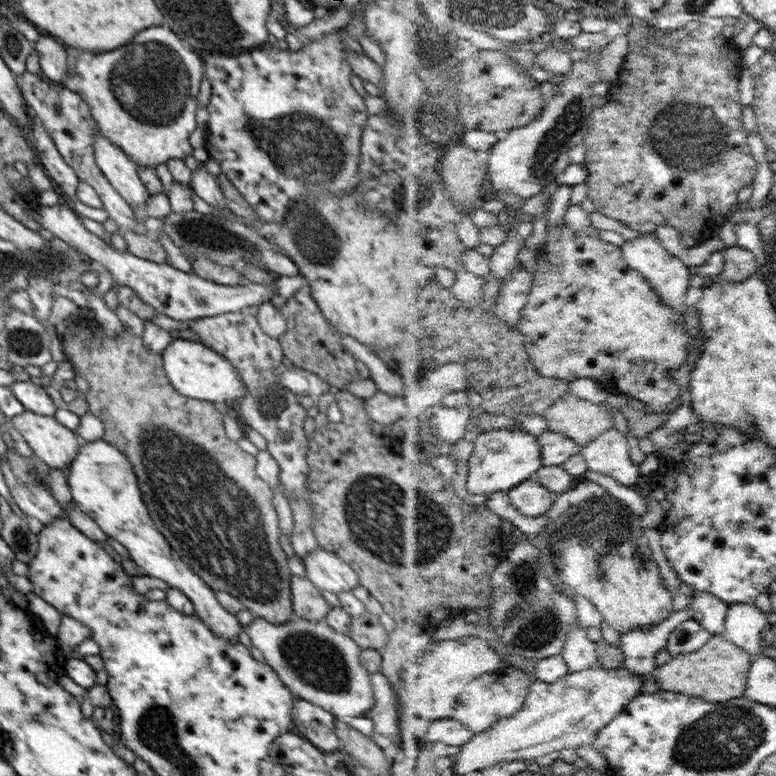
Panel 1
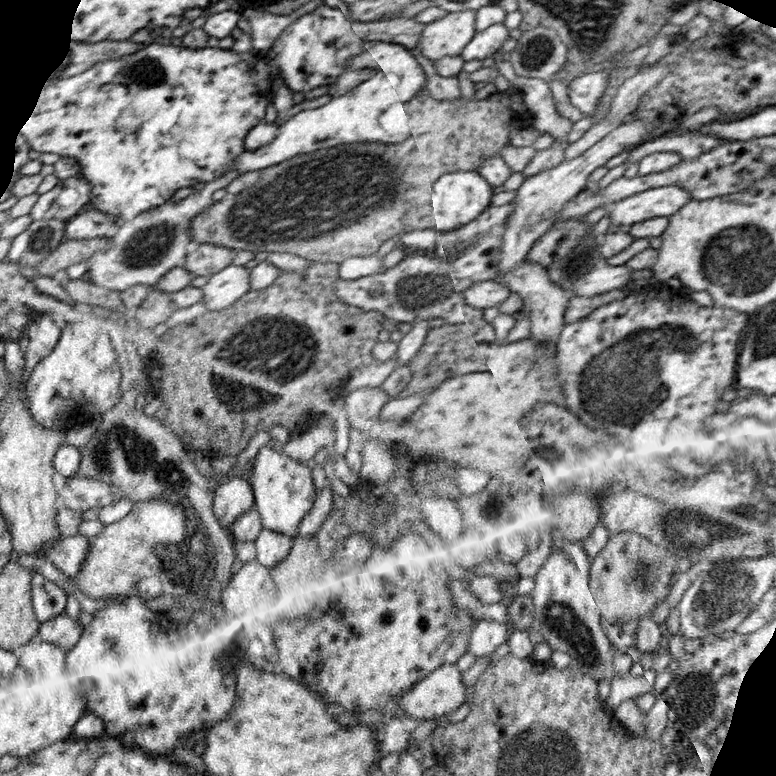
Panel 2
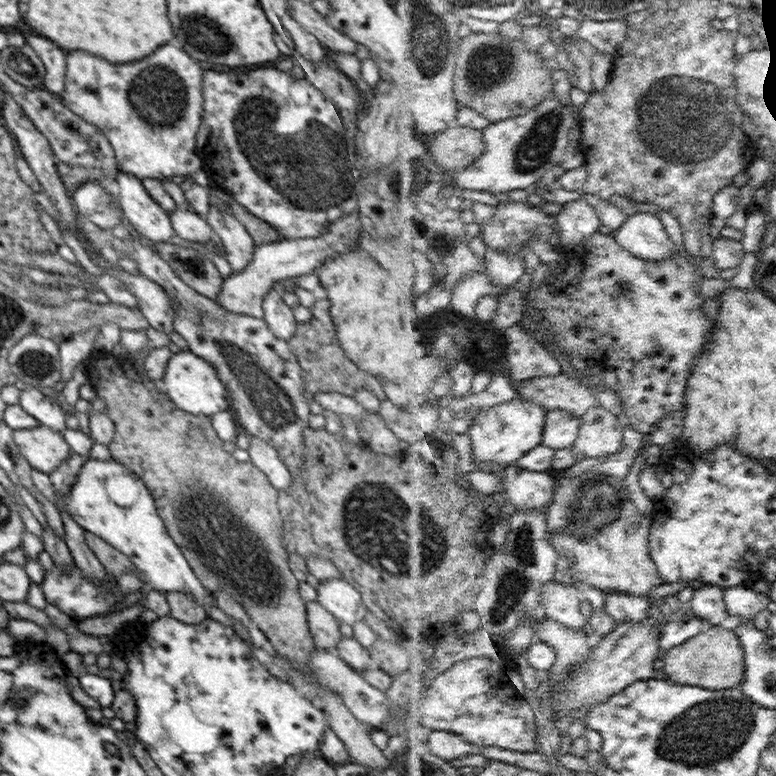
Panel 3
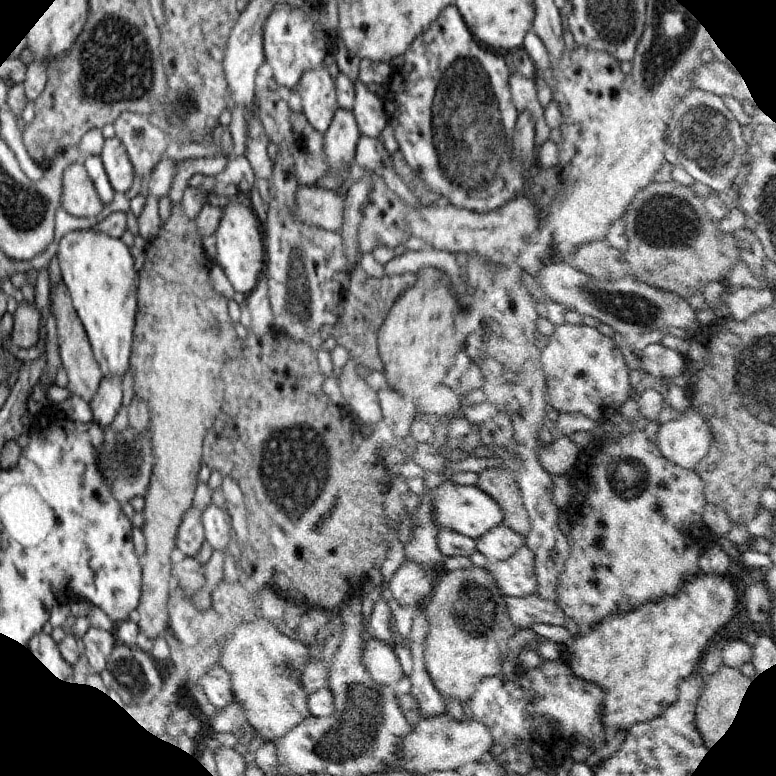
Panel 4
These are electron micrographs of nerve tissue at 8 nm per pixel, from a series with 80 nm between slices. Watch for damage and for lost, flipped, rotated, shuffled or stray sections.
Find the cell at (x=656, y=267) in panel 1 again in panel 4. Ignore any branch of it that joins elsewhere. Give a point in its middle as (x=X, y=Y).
(x=687, y=443)

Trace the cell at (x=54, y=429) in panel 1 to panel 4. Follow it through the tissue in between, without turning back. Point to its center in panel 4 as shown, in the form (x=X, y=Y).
(x=79, y=198)

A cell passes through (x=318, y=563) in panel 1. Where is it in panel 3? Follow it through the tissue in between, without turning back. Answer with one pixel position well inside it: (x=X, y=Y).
(x=340, y=597)

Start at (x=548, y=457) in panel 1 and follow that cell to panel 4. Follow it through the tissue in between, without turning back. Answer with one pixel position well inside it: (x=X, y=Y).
(x=500, y=546)

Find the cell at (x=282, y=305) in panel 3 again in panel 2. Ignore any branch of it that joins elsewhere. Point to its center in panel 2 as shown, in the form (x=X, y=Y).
(x=488, y=293)

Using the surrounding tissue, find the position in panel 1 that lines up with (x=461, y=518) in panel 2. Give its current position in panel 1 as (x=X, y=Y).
(x=467, y=279)

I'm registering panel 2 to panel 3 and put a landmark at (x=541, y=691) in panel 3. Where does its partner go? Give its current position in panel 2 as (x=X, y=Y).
(x=33, y=444)

